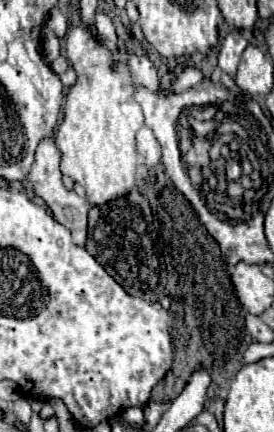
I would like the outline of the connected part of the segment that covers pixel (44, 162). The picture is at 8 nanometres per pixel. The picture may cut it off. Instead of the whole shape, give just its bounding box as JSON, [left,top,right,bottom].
[26,136,88,246]

